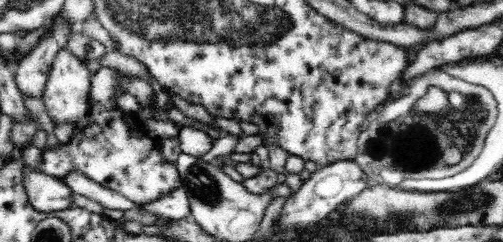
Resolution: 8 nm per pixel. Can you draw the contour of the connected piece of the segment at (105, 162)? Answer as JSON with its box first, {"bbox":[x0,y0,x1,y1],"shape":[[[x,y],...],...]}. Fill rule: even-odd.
{"bbox":[34,67,182,206],"shape":[[[109,67],[97,70],[91,77],[88,113],[76,122],[69,141],[53,150],[41,149],[39,166],[34,169],[63,180],[67,174],[79,172],[137,206],[159,200],[174,188],[182,186],[175,162],[168,162],[163,157],[160,142],[149,137],[141,124],[131,127],[129,122],[123,120],[126,111],[116,105],[116,98],[121,93],[133,95],[138,107],[145,107],[154,91],[141,77],[127,76]]]}

